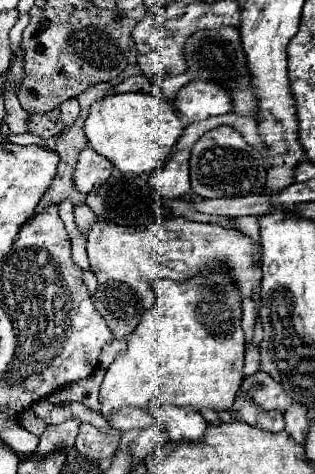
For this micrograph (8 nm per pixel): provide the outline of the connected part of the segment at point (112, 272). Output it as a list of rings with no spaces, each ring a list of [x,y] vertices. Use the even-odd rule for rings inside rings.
[[[185,217],[169,219],[163,223],[139,227],[117,225],[109,221],[97,219],[87,231],[87,255],[91,263],[91,271],[99,279],[97,293],[93,295],[93,303],[97,311],[105,317],[109,329],[117,339],[129,337],[137,327],[141,313],[151,309],[155,297],[151,283],[153,279],[167,277],[173,281],[187,281],[193,275],[207,273],[207,269],[229,267],[229,273],[237,279],[239,289],[243,291],[243,331],[245,331],[245,375],[253,375],[259,371],[259,345],[253,345],[253,325],[255,325],[255,301],[253,287],[261,283],[261,269],[253,263],[253,255],[261,251],[251,237],[225,229],[221,225],[197,223]]]

